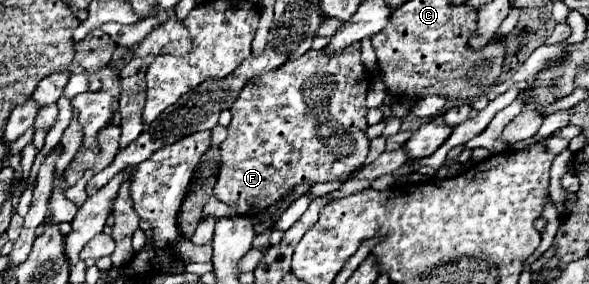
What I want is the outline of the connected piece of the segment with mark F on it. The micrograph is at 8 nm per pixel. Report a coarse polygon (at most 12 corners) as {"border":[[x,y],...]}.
{"border":[[360,42],[252,78],[214,196],[252,218],[364,164]]}

